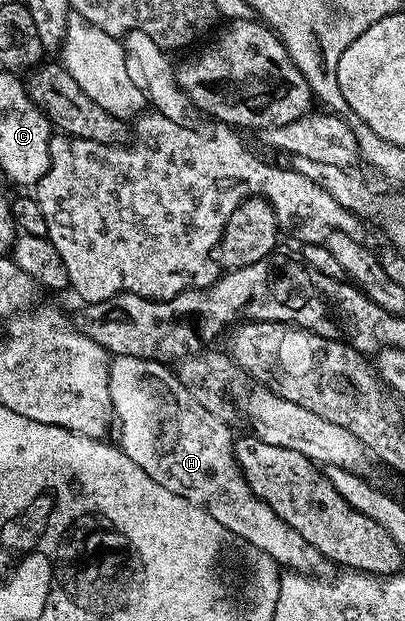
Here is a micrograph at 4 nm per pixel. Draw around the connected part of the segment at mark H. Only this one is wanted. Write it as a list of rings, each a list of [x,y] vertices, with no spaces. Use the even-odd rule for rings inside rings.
[[[115,355],[111,359],[108,368],[108,387],[110,388],[110,400],[112,401],[112,413],[115,418],[115,429],[120,429],[118,445],[150,480],[158,480],[162,488],[170,488],[178,496],[198,504],[218,524],[222,524],[229,535],[241,538],[253,546],[253,551],[270,556],[276,561],[276,565],[288,572],[297,574],[310,574],[320,576],[325,573],[326,559],[286,520],[282,520],[266,503],[246,484],[239,466],[236,464],[234,453],[234,434],[228,431],[229,423],[225,419],[214,416],[214,412],[206,412],[190,392],[177,380],[175,373],[165,363],[153,362],[151,358],[139,358],[138,356]]]

